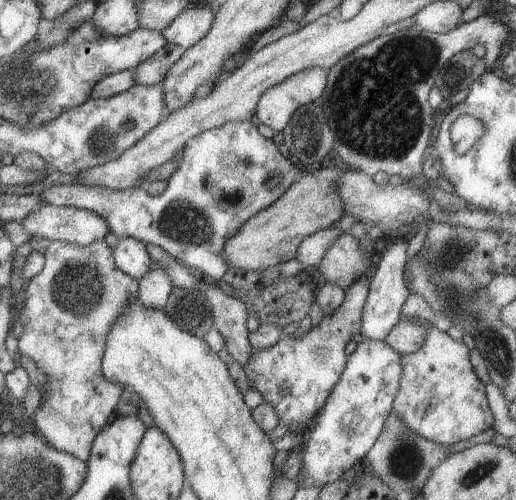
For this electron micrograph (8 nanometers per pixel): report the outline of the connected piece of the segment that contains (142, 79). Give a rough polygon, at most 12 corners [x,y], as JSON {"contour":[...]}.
{"contour":[[166,42],[133,67],[134,83],[161,83],[185,48]]}

